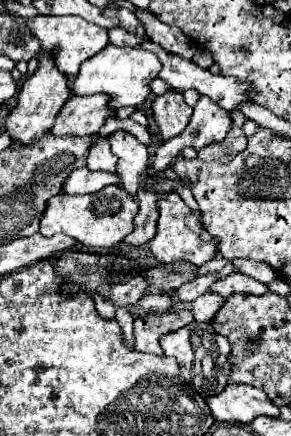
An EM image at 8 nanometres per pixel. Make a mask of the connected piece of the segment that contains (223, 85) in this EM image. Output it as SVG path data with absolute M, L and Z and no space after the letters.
M145 42L141 44L145 50L151 50L159 56L161 64L163 64L163 70L159 72L159 78L163 78L171 88L175 88L177 92L183 92L183 90L197 90L201 96L209 96L215 104L219 104L223 110L227 112L237 112L241 108L243 102L253 102L247 92L249 92L249 84L243 84L243 82L237 82L235 78L227 78L227 76L215 76L211 74L209 70L203 70L199 68L195 62L189 62L189 60L183 60L183 58L177 58L173 54L165 54L165 50L161 50L161 46L153 44L153 42Z

